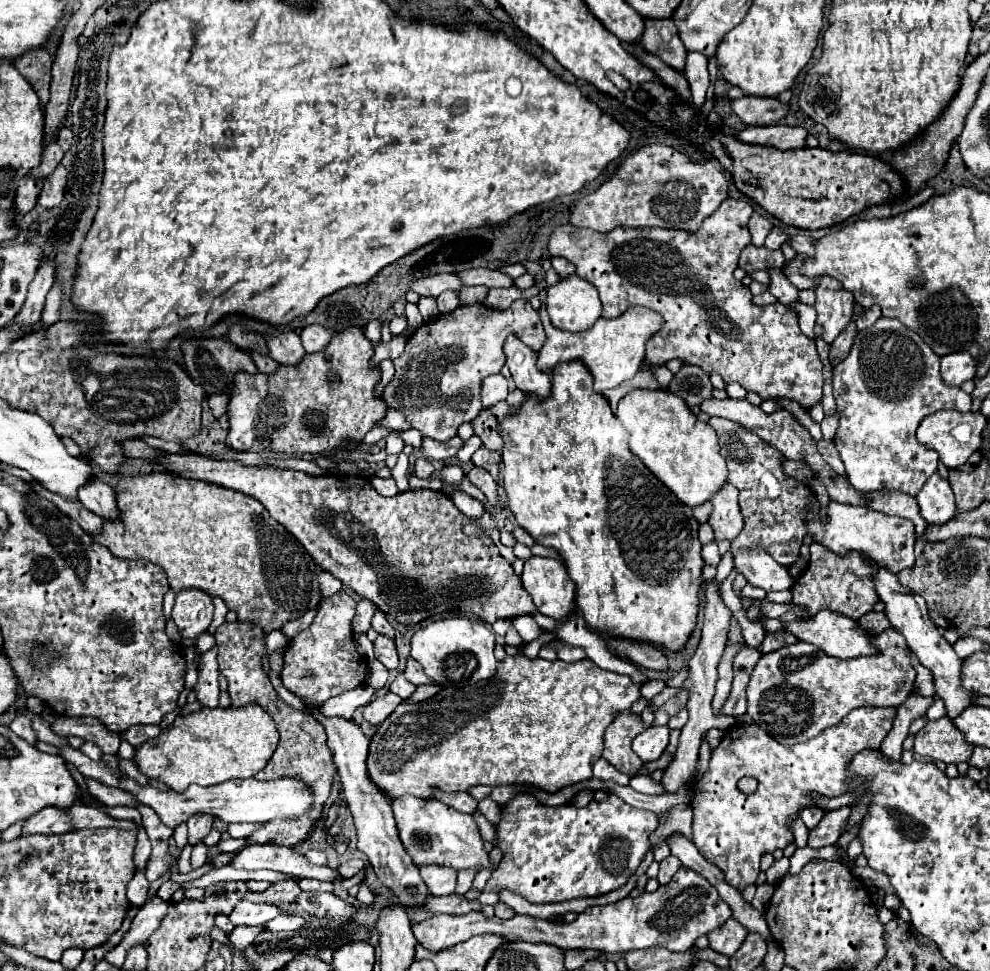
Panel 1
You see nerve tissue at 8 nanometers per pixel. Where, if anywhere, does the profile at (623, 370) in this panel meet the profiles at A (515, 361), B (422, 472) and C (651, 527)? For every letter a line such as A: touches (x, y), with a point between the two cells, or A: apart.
A: touches (540, 368)
B: apart
C: touches (585, 366)

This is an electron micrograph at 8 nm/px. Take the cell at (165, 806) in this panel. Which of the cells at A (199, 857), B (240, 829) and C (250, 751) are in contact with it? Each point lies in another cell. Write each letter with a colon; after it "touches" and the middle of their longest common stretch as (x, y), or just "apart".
A: apart
B: touches (247, 821)
C: touches (209, 786)

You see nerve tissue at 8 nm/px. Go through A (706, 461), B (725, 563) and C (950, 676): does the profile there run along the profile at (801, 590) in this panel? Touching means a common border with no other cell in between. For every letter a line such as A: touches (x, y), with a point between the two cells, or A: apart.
A: apart
B: apart
C: touches (872, 580)

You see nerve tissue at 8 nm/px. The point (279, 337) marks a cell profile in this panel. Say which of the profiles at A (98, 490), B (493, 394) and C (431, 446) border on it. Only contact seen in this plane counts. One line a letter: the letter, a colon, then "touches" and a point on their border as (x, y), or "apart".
A: apart
B: apart
C: apart

